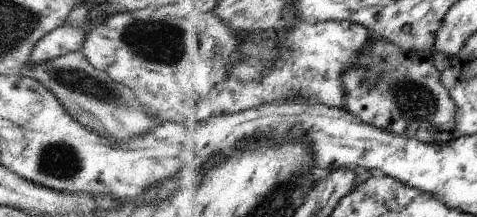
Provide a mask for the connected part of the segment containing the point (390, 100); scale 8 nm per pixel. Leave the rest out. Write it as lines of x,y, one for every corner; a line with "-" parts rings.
388,38
377,39
377,43
372,46
374,48
368,48
361,54
361,61
348,73
343,75
347,87
347,107
352,113
357,114
359,118
362,118
363,122
367,124
378,126
380,129
394,132
401,136
410,136
413,138
420,138
423,142
434,144
437,142
439,146
442,144
451,144
455,139
458,139
461,135
457,130
457,105
453,102
453,98
449,96
448,90
445,85
442,85
440,73
436,67
436,53
429,54
426,52
419,52
418,50
405,50
398,47
392,40

